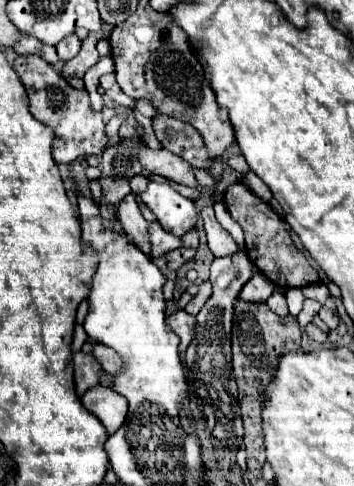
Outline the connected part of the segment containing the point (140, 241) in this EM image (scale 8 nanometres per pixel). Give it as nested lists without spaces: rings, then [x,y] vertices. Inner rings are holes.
[[[133,193],[129,197],[125,197],[121,203],[117,203],[115,215],[117,215],[123,231],[135,239],[135,243],[139,245],[139,249],[145,255],[149,255],[151,243],[149,243],[149,233],[147,233],[147,221],[143,219],[143,213],[139,211],[139,205],[137,205]]]

